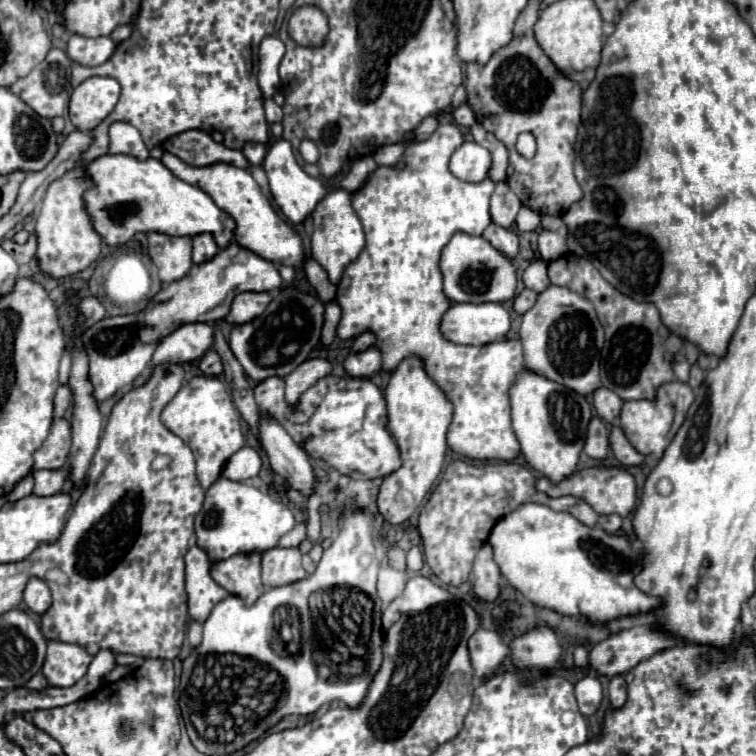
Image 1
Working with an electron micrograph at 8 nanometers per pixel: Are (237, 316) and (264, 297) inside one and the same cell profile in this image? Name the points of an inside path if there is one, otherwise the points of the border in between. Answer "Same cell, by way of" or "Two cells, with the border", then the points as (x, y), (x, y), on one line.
Same cell, by way of (242, 315), (250, 302)

